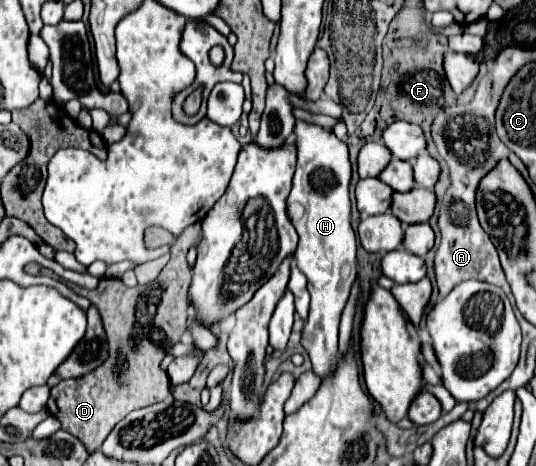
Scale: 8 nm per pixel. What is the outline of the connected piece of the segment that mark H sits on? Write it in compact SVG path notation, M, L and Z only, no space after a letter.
M296 122L294 134L298 164L288 196L288 216L300 236L296 260L308 278L308 292L312 296L310 314L302 328L302 346L312 360L314 372L324 378L336 364L340 314L356 280L356 232L350 224L352 162L348 146L328 128Z

